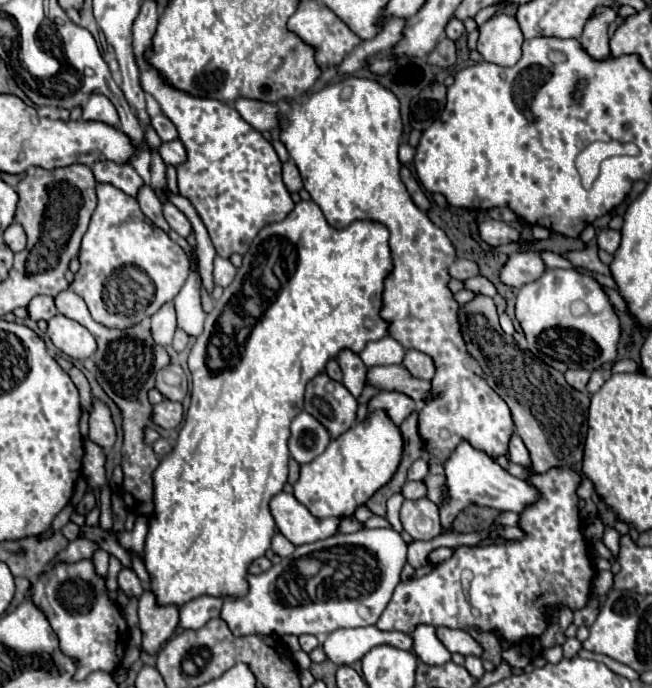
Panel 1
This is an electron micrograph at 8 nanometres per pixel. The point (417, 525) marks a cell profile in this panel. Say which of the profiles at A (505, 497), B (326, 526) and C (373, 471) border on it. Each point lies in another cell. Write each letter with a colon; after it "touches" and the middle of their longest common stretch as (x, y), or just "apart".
A: touches (439, 520)
B: apart
C: apart

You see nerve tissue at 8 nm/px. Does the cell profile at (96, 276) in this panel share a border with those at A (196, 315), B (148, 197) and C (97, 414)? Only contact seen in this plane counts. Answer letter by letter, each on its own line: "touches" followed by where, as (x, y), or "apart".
A: touches (188, 262)
B: touches (149, 218)
C: apart

